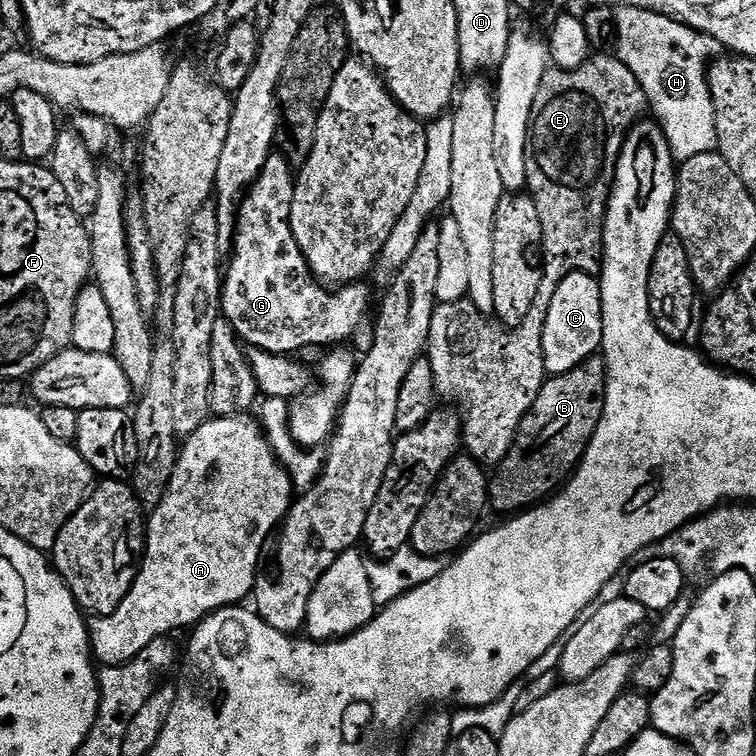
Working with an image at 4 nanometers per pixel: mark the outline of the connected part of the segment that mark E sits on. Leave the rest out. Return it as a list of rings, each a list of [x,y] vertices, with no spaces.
[[[615,54],[593,55],[578,70],[553,67],[542,78],[542,86],[534,98],[532,126],[528,129],[526,146],[527,195],[538,206],[542,218],[544,262],[534,306],[525,314],[522,323],[510,331],[495,319],[481,314],[478,306],[465,298],[458,302],[437,303],[430,322],[430,338],[426,358],[434,370],[436,395],[441,401],[451,402],[462,413],[462,444],[467,455],[485,466],[494,468],[504,460],[517,436],[518,426],[537,400],[548,375],[542,350],[542,333],[554,290],[563,278],[578,271],[599,273],[604,263],[604,215],[608,212],[608,197],[616,180],[616,163],[628,136],[628,129],[646,112],[644,91],[630,74],[630,70]]]

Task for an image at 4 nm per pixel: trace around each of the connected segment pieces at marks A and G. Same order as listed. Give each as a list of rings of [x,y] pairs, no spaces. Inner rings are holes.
[[[241,414],[238,416],[221,416],[219,418],[209,418],[201,428],[194,430],[194,434],[187,437],[183,441],[182,447],[179,449],[176,469],[173,477],[170,478],[169,488],[162,498],[161,505],[147,517],[146,520],[146,547],[140,565],[140,571],[136,573],[136,580],[132,584],[130,594],[126,594],[126,598],[122,598],[122,606],[118,606],[118,610],[114,610],[114,614],[109,616],[101,616],[88,620],[88,637],[92,643],[92,655],[101,665],[113,668],[119,664],[130,662],[130,658],[134,658],[142,650],[146,650],[146,646],[150,646],[150,642],[167,637],[171,628],[191,629],[200,623],[205,616],[217,612],[220,608],[230,608],[244,602],[244,599],[253,595],[258,573],[256,567],[260,564],[260,551],[264,548],[264,543],[268,540],[268,535],[275,533],[281,527],[282,521],[288,514],[289,508],[294,503],[294,487],[292,477],[288,475],[287,469],[283,467],[277,460],[271,444],[265,436],[264,429],[261,427],[259,419],[253,418],[251,415]]]
[[[274,154],[268,159],[266,166],[262,166],[262,174],[258,174],[256,181],[241,199],[236,213],[234,243],[230,248],[232,261],[229,264],[227,261],[226,271],[223,273],[224,290],[220,294],[223,319],[231,322],[241,341],[247,342],[252,348],[261,348],[263,352],[273,352],[275,356],[300,354],[296,352],[311,344],[340,346],[348,342],[344,340],[351,336],[356,336],[357,349],[367,349],[371,345],[374,331],[370,316],[368,320],[368,311],[371,308],[373,311],[374,308],[372,292],[364,282],[346,284],[339,290],[329,290],[312,275],[290,226],[290,206],[294,202],[295,189],[293,165],[282,154]]]

